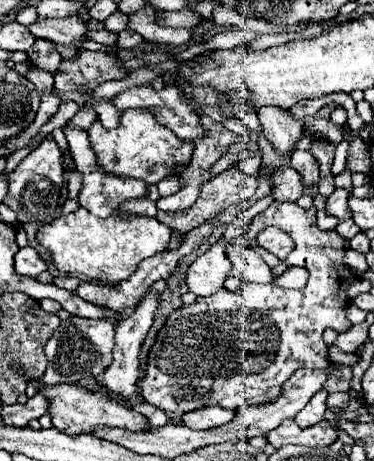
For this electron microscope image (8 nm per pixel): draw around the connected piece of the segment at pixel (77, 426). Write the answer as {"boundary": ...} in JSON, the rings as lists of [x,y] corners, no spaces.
{"boundary":[[[57,383],[57,385],[39,385],[39,393],[43,393],[49,401],[49,409],[47,413],[51,415],[53,419],[53,427],[57,427],[59,431],[67,433],[67,435],[83,435],[83,433],[91,433],[95,427],[101,427],[101,425],[109,425],[109,427],[125,427],[129,431],[143,431],[143,429],[149,429],[147,425],[147,419],[133,411],[133,409],[127,409],[111,399],[103,399],[101,395],[91,395],[91,391],[83,391],[81,387],[77,385],[69,385],[69,383]]]}

